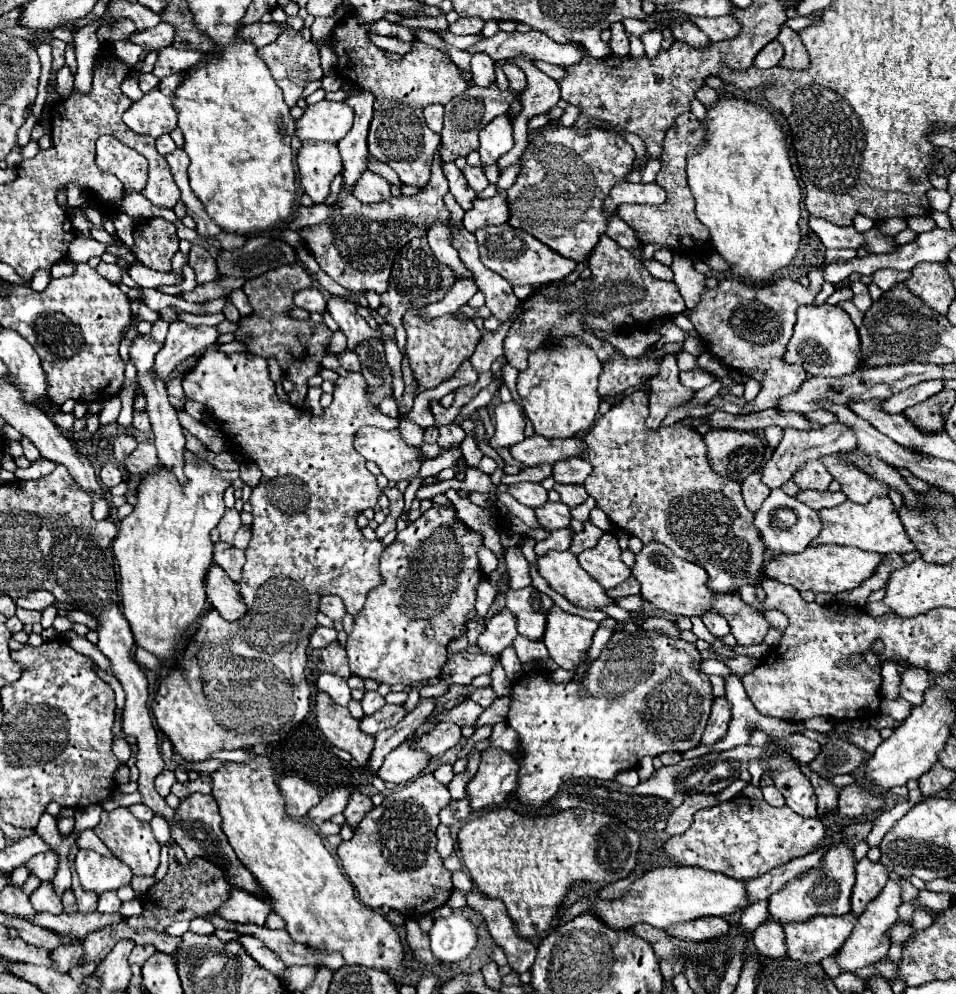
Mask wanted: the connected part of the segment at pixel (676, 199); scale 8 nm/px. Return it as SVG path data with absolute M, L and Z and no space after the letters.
M682 114L676 118L676 124L666 132L664 140L664 154L662 154L662 170L656 176L656 182L666 188L668 198L660 206L618 206L616 216L620 216L638 236L648 242L658 242L664 248L670 250L680 250L684 254L692 252L702 252L708 240L708 230L696 220L694 214L694 196L690 194L690 188L686 184L686 164L688 164L688 154L694 152L700 144L706 140L706 128L704 124L692 114Z

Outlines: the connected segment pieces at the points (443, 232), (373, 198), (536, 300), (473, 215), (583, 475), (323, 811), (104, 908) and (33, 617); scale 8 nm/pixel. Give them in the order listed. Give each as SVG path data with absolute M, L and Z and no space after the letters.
M434 222L428 228L428 244L432 248L432 252L436 254L436 258L444 264L448 264L454 272L456 278L470 278L472 274L468 272L468 268L464 268L458 252L452 246L452 232L442 224L442 222Z
M366 170L364 176L360 178L360 184L356 184L354 196L360 198L364 204L376 204L376 202L390 200L392 192L390 192L390 184L384 178Z
M606 234L600 236L596 252L590 256L590 270L592 276L588 280L578 278L574 284L550 282L546 286L538 286L526 300L520 300L518 306L522 310L504 338L504 356L518 372L526 370L528 356L532 352L548 348L564 336L572 336L578 342L588 344L598 354L600 362L608 364L612 354L618 350L610 342L598 338L596 332L618 332L622 326L680 314L680 292L676 284L652 278L634 254L620 248Z
M496 194L488 200L472 200L472 208L464 212L464 228L476 234L488 226L500 226L508 222L508 208L506 208L506 194Z
M568 458L554 466L554 480L562 484L584 484L588 474L592 472L592 464L582 458Z
M336 788L334 792L326 794L326 796L320 800L320 804L306 814L306 818L308 818L308 820L314 820L314 818L328 820L330 816L342 812L342 810L344 810L344 802L348 802L348 792L352 792L352 790L348 790L348 788Z
M104 892L98 900L98 912L118 912L122 906L122 900L116 892Z
M16 608L16 616L20 618L22 624L38 624L38 622L40 622L40 612L36 612L36 610Z

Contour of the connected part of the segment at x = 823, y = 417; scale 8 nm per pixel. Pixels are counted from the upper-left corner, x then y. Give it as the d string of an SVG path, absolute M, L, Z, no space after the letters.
M817 410L806 414L813 422L818 422L821 426L825 427L830 423L836 422L836 416L824 410Z

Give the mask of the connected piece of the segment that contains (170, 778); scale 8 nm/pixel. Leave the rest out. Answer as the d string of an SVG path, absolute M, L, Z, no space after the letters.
M162 770L158 776L156 776L156 792L160 796L168 796L170 794L170 786L176 782L174 778L174 772L172 770Z

